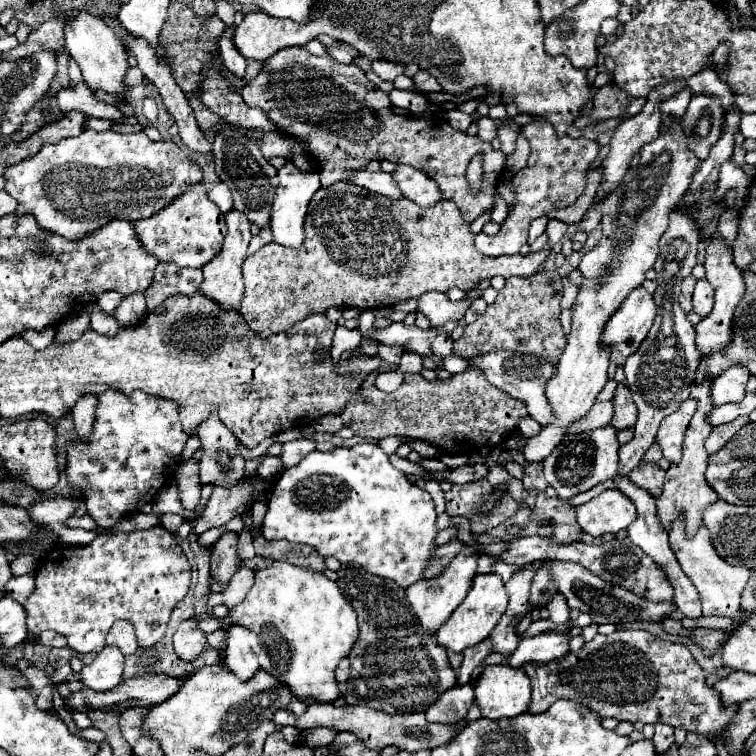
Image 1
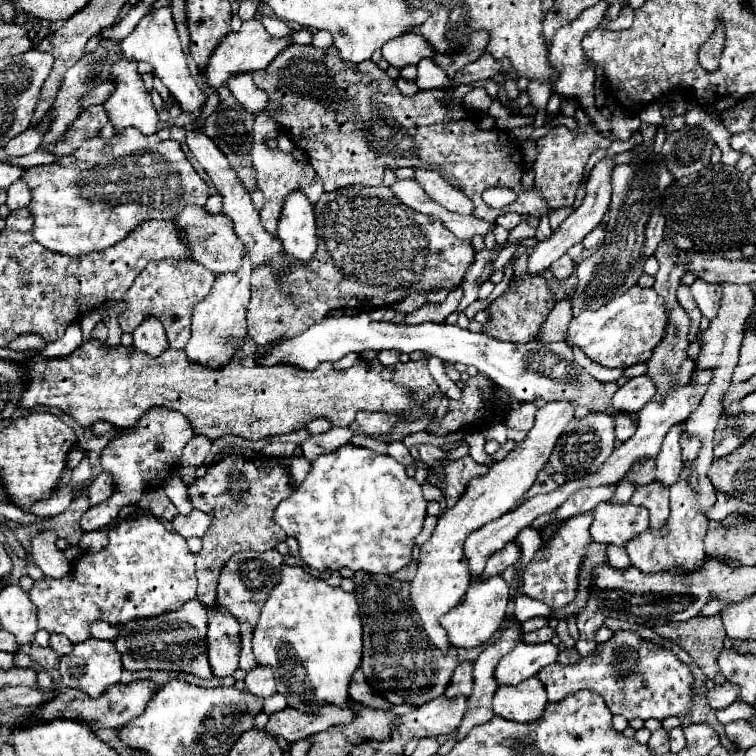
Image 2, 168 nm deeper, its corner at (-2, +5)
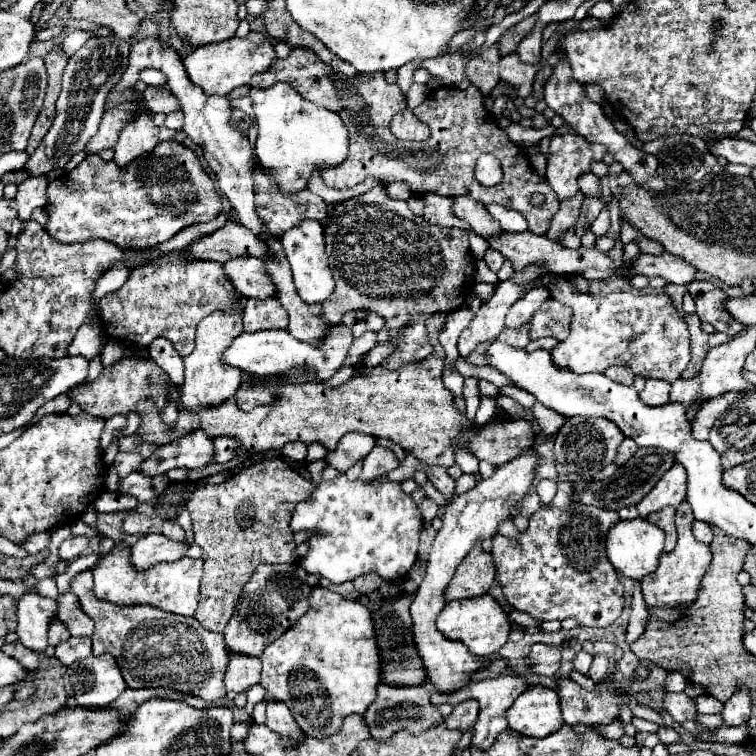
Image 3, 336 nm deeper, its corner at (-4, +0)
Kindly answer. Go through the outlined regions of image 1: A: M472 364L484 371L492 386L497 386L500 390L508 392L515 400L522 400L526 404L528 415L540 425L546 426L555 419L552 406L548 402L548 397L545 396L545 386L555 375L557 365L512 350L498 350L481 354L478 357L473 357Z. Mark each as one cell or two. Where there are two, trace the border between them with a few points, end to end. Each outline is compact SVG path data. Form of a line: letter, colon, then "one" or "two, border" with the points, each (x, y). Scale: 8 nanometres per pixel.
A: one

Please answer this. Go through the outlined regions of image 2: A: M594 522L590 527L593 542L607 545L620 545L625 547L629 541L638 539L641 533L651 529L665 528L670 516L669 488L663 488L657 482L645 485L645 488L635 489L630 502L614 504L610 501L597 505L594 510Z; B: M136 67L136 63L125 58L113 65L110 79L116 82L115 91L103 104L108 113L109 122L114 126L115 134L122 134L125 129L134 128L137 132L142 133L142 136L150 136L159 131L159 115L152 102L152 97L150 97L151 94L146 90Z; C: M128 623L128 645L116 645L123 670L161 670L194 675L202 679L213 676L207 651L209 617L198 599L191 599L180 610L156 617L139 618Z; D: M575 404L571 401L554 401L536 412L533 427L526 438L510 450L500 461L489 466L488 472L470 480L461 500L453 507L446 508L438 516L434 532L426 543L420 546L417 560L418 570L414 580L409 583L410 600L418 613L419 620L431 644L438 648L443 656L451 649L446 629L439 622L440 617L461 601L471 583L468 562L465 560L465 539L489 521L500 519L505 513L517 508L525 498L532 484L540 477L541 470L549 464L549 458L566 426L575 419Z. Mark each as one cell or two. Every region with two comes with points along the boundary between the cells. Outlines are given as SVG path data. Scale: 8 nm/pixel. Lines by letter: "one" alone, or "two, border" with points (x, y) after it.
A: two, border (628, 502), (642, 506), (648, 511), (649, 525), (651, 527)
B: one
C: one
D: one

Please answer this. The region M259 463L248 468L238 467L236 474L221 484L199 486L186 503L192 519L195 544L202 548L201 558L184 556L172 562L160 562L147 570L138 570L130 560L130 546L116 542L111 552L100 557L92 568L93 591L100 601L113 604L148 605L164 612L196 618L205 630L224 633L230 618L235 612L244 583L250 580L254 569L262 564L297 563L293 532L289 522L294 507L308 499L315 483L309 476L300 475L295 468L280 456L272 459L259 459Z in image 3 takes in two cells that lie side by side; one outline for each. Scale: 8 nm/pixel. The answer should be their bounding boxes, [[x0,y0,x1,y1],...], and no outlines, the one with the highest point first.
[[185,456,315,633],[92,542,203,617]]

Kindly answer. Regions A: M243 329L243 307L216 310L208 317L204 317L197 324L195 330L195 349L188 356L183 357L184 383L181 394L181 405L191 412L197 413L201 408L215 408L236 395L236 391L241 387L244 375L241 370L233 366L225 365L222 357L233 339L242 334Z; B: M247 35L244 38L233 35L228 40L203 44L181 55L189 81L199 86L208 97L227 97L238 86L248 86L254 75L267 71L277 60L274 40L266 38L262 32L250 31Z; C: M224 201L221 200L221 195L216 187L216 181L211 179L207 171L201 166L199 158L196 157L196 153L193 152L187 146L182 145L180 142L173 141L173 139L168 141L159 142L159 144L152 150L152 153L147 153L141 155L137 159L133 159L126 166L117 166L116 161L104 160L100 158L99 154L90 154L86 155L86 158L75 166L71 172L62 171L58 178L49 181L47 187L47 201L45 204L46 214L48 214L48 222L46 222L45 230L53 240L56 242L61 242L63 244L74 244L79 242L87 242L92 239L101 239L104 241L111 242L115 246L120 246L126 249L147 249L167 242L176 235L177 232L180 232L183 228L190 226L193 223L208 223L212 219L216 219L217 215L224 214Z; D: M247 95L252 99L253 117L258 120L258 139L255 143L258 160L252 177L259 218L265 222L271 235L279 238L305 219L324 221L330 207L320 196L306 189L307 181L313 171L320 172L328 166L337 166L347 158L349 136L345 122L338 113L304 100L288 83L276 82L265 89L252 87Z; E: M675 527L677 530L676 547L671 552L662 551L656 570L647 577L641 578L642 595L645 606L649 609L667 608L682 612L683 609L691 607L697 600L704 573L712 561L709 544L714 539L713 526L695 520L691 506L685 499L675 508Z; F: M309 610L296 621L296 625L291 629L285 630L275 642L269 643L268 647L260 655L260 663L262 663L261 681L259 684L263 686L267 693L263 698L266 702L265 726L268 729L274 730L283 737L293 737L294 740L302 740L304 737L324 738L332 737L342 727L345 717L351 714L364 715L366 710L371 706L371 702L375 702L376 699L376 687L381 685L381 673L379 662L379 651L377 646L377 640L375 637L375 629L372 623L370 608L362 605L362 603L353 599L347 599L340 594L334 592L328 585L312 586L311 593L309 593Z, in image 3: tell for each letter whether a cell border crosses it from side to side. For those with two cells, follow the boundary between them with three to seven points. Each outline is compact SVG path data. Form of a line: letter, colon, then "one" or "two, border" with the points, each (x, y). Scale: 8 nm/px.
A: one
B: one
C: one
D: two, border (257, 164), (272, 175), (276, 185), (284, 192), (290, 193), (298, 189), (305, 189)
E: two, border (695, 520), (691, 526), (693, 535), (697, 540), (708, 545)
F: two, border (267, 692), (276, 700), (280, 700), (289, 709), (293, 720), (304, 736)

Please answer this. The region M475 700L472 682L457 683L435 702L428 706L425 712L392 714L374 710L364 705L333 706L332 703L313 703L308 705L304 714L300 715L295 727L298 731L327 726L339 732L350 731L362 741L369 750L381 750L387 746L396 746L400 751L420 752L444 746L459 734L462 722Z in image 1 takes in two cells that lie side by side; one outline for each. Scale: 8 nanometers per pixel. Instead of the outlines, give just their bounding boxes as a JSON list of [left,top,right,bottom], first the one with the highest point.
[[425,682,475,724],[295,703,462,752]]

